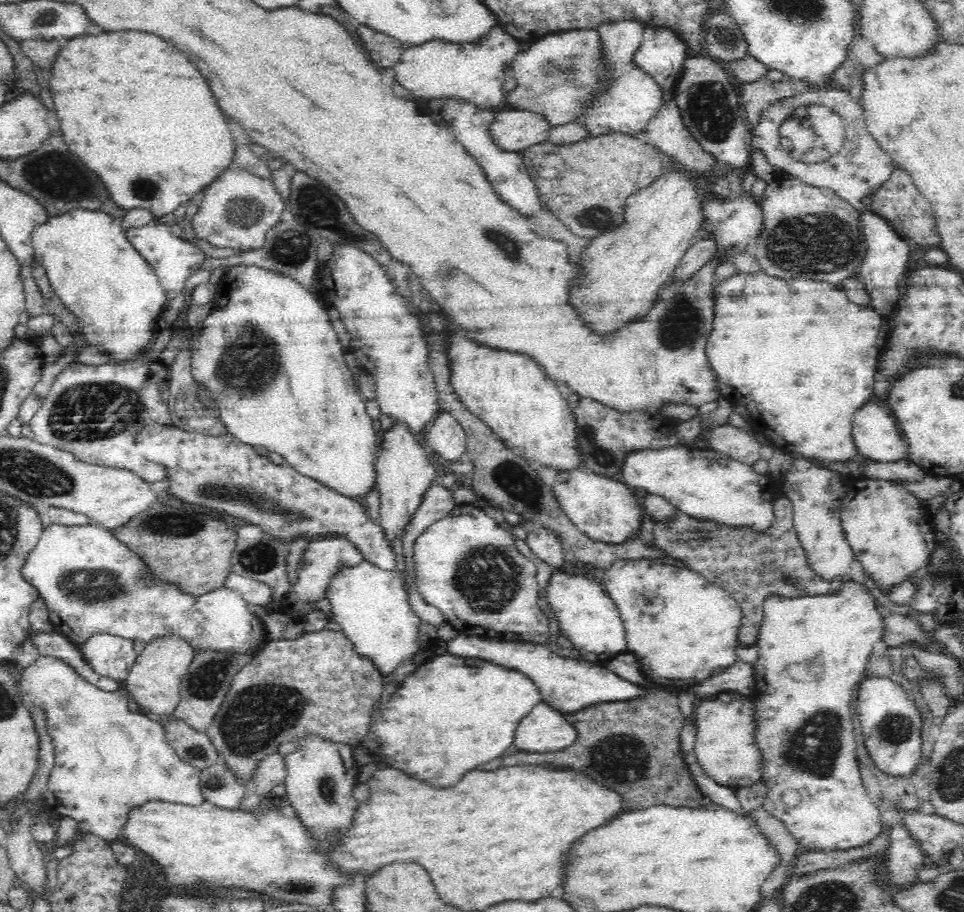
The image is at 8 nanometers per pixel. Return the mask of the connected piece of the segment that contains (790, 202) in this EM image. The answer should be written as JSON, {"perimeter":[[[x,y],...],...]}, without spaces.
{"perimeter":[[[799,179],[774,180],[765,186],[763,196],[758,200],[765,214],[764,232],[758,242],[749,246],[750,254],[762,269],[761,272],[780,280],[804,278],[831,286],[840,286],[846,278],[854,276],[866,256],[866,246],[860,244],[860,216],[854,206],[840,198],[833,190],[808,186]]]}

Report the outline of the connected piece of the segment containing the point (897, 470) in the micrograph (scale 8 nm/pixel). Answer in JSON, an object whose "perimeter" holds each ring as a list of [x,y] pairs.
{"perimeter":[[[861,460],[861,466],[868,478],[906,481],[906,482],[920,482],[928,475],[927,472],[920,468],[912,460],[899,460],[892,462],[865,462]]]}

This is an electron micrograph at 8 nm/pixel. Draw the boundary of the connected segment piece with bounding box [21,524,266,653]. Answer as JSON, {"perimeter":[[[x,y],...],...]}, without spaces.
{"perimeter":[[[49,524],[44,527],[38,544],[30,550],[21,568],[24,580],[39,592],[48,607],[49,621],[57,632],[72,639],[77,645],[86,642],[93,634],[115,634],[131,641],[138,639],[149,643],[156,635],[176,633],[186,637],[194,648],[214,647],[214,649],[251,653],[259,647],[259,641],[266,638],[264,624],[247,607],[235,590],[224,587],[206,594],[192,596],[180,594],[175,586],[144,584],[145,566],[134,552],[130,552],[122,542],[116,542],[109,530],[98,525],[64,526]]]}

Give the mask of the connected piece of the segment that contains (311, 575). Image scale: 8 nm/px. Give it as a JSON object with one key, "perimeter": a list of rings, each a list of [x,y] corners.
{"perimeter":[[[329,536],[326,538],[318,538],[315,542],[308,543],[302,554],[300,568],[297,570],[296,584],[291,585],[289,591],[285,594],[285,599],[281,602],[281,607],[274,609],[281,609],[281,612],[284,612],[286,616],[290,614],[290,618],[294,618],[294,620],[304,620],[308,614],[312,614],[312,612],[318,610],[316,604],[318,604],[320,600],[327,598],[326,592],[334,576],[340,574],[342,569],[350,569],[358,566],[362,561],[363,557],[355,550],[355,546],[347,542],[343,537]]]}

